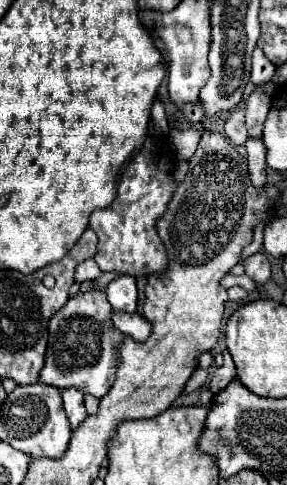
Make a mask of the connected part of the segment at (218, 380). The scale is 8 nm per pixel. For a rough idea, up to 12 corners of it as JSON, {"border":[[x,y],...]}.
{"border":[[227,349],[225,363],[209,381],[211,393],[223,391],[235,379],[235,365]]}

